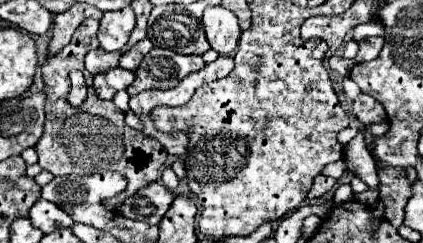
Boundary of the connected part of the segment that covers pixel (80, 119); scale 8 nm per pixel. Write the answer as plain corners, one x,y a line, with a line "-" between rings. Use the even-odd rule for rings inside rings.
87,18
75,30
71,42
57,56
49,58
43,64
43,80
45,80
45,92
47,92
47,104
45,104
47,118
45,118
45,132
41,140
37,142
35,150
39,154
39,166
51,172
53,176
93,174
93,172
105,172
105,170
123,174
127,180
127,190
107,200
107,206
105,206
109,210
117,210
127,196
135,194
139,188
159,178
159,168
165,164
167,152
157,140
147,138
141,132
129,128
123,120
125,118
123,112
117,110
113,102
101,100
95,94
93,74
85,70
85,56
89,50
99,48
97,30
99,30
99,22
93,18
-
71,70
83,72
87,80
89,96
87,96
85,106
73,106
67,102
67,94
71,90
71,80
69,80

